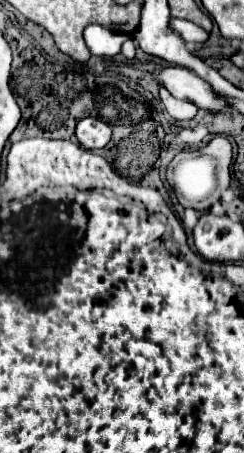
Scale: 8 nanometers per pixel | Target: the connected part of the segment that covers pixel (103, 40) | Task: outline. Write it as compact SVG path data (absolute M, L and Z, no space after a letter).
M88 25L84 29L84 41L92 55L96 57L114 57L120 53L120 45L128 39L126 33L110 31L102 25Z

